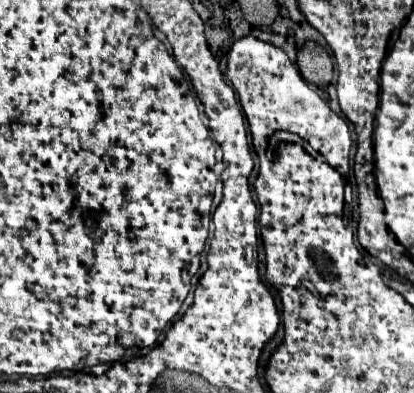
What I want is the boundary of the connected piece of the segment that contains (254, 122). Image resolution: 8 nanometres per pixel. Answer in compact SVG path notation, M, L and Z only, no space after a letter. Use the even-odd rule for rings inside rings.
M253 35L233 41L227 51L227 79L239 95L239 103L249 121L253 135L253 147L259 155L265 153L267 137L277 129L287 129L303 137L329 161L349 161L351 135L345 119L329 109L327 101L305 83L297 67L285 55L283 49L265 43Z

